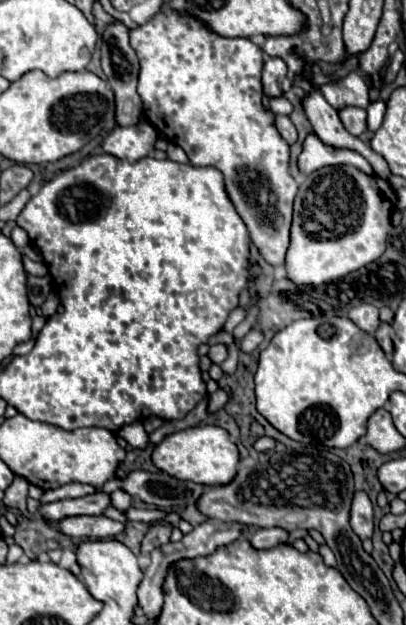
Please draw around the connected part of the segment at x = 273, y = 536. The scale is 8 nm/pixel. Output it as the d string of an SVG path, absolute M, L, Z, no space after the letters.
M271 527L271 529L257 529L249 541L255 549L271 549L275 545L281 545L281 543L287 543L287 531L285 529L279 529L279 527Z

